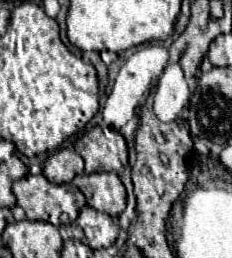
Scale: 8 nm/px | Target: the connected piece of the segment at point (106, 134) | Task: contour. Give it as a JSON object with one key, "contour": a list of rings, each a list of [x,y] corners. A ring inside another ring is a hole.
{"contour":[[[93,126],[81,136],[75,150],[85,160],[85,174],[119,172],[128,164],[124,137],[109,127]]]}

